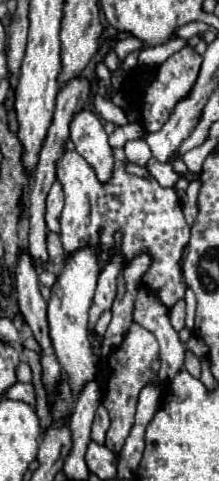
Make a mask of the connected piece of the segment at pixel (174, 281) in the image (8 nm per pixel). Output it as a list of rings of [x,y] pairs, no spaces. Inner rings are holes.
[[[114,149],[114,159],[114,175],[106,185],[96,179],[94,169],[76,151],[66,151],[56,163],[56,179],[60,181],[66,197],[66,205],[60,215],[62,245],[66,253],[72,253],[84,245],[96,245],[100,251],[100,265],[104,265],[108,259],[108,249],[114,245],[112,235],[122,229],[122,253],[126,255],[126,261],[142,251],[148,251],[152,255],[152,267],[144,275],[142,285],[146,283],[150,289],[156,289],[162,303],[172,307],[184,297],[186,291],[178,261],[190,239],[190,227],[184,219],[180,199],[174,189],[160,187],[154,177],[142,179],[128,175],[124,169],[126,157],[122,149]]]

